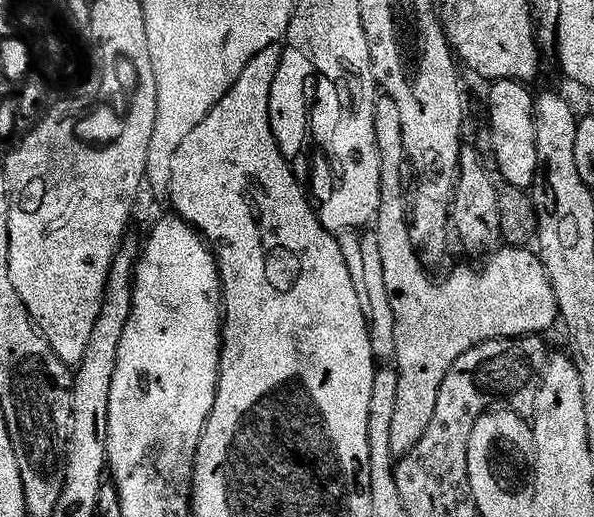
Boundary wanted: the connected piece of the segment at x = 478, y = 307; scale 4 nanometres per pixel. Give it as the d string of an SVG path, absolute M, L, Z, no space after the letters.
M386 97L380 98L375 104L375 136L377 137L377 149L381 153L383 160L381 161L381 205L377 222L374 224L373 233L377 237L377 241L381 245L381 269L385 269L385 293L389 297L389 305L393 309L393 321L395 322L395 357L394 366L399 372L399 380L397 381L397 409L393 412L393 426L389 429L389 443L391 451L397 457L408 455L410 451L417 445L417 441L421 441L421 437L425 437L425 429L429 429L429 421L433 421L433 413L437 409L437 393L441 389L441 385L445 381L445 377L449 373L449 369L459 360L465 353L469 353L469 349L473 349L477 345L487 343L490 339L517 339L520 337L539 337L547 331L551 326L556 326L559 317L559 306L555 300L555 294L551 288L543 263L534 250L524 249L522 247L504 246L502 249L496 250L490 256L492 258L480 269L475 272L471 267L459 267L455 271L455 279L447 279L444 283L434 283L429 276L426 275L424 264L421 262L416 250L411 246L411 233L409 230L409 219L405 214L405 199L403 203L403 163L405 167L405 141L401 133L401 113L397 110L397 105L393 100Z

